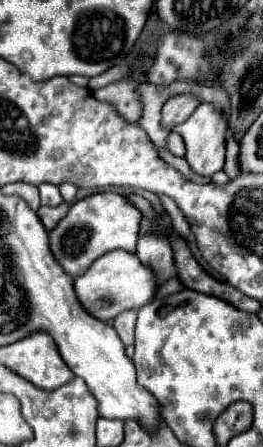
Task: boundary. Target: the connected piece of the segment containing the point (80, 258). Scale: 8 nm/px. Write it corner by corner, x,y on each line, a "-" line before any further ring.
113,191
95,193
69,205
69,211
61,219
61,223
57,223
53,231
49,231
49,247
57,263
65,269
65,273
69,277
77,277
85,273
87,267
107,251
123,249
135,253
139,237
139,221
141,221
139,209
133,207
127,199
123,199
119,193

